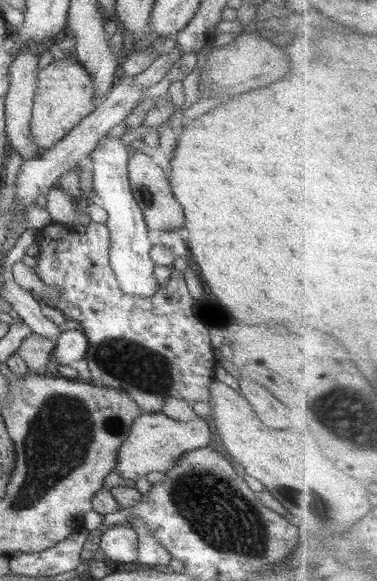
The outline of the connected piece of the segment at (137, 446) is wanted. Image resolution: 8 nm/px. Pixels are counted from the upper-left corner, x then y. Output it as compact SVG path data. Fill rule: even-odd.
M144 413L133 420L129 436L119 446L115 470L122 480L127 478L134 481L148 472L170 472L184 454L209 446L211 436L209 419L206 417L198 417L191 422L177 422L163 413Z

